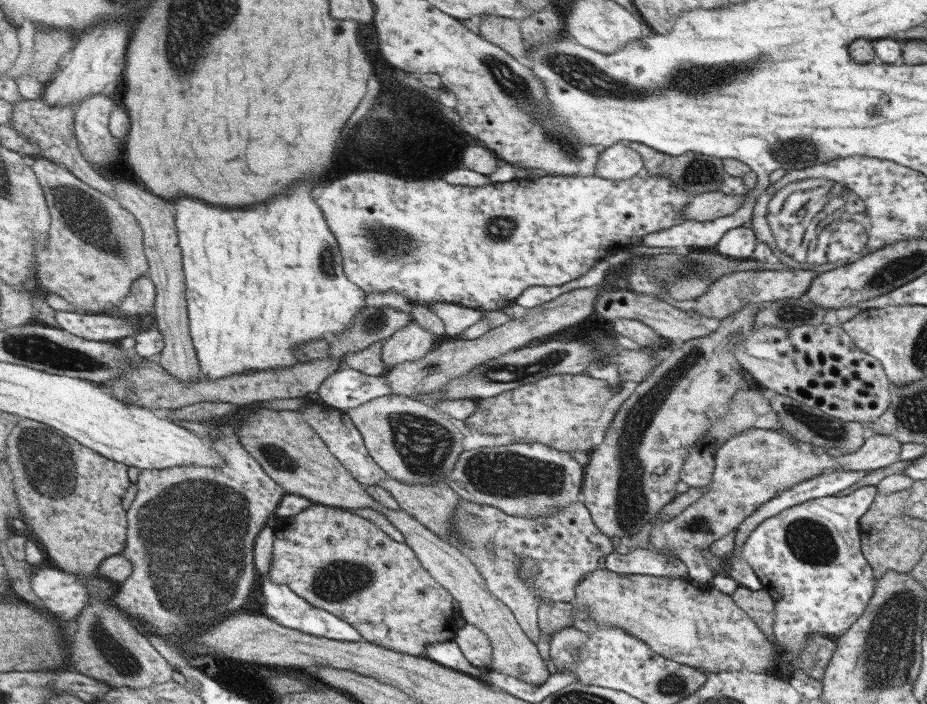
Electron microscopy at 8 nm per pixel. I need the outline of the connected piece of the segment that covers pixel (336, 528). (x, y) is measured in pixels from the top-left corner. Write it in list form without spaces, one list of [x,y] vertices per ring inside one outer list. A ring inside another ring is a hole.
[[[311,504],[297,516],[285,518],[277,528],[277,536],[273,568],[267,578],[271,578],[271,582],[285,584],[317,608],[343,618],[355,626],[361,640],[407,656],[425,658],[427,646],[445,644],[455,638],[455,626],[451,624],[453,618],[449,618],[453,616],[451,594],[447,594],[447,590],[443,590],[443,586],[439,586],[439,582],[423,570],[417,554],[405,542],[391,540],[379,526],[359,514],[347,508]]]

